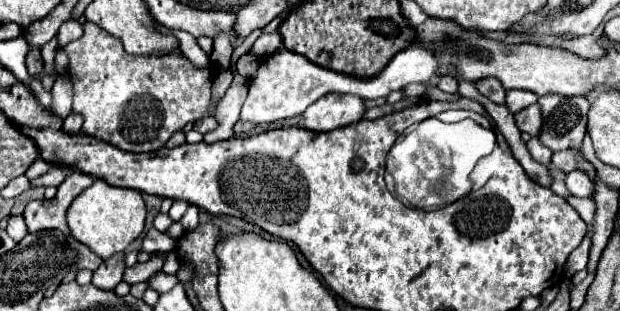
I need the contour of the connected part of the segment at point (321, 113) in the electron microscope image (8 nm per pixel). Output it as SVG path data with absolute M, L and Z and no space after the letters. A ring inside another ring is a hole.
M329 93L315 101L305 113L305 127L311 131L333 131L337 127L345 127L363 119L367 111L365 99L357 95L341 95Z

